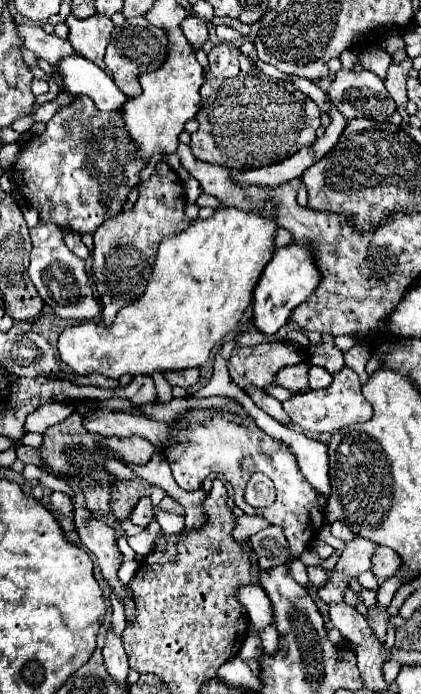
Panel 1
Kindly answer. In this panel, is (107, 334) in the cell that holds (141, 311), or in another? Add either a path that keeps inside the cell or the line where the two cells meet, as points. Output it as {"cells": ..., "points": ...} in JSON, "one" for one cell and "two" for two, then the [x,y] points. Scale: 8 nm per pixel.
{"cells":"one","points":[[138,335],[110,342]]}

